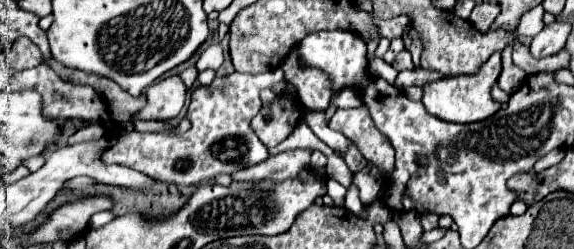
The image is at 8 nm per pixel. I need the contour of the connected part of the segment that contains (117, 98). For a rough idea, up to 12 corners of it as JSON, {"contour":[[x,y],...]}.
{"contour":[[53,60],[53,70],[77,84],[89,84],[109,104],[121,124],[145,106],[145,94],[133,98],[113,80],[81,74]]}

